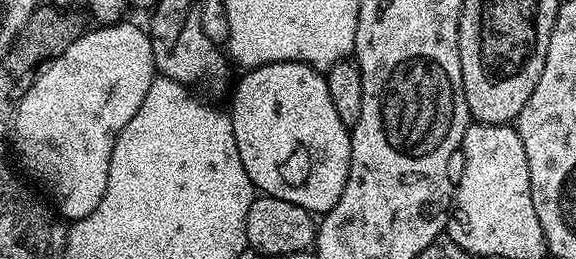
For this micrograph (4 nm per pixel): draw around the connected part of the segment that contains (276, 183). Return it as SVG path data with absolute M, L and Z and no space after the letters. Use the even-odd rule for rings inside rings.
M300 61L269 63L246 70L242 76L229 116L237 151L241 151L241 163L245 163L245 175L249 175L260 194L285 199L285 203L297 203L297 207L305 207L312 215L328 213L333 203L341 199L341 191L345 191L351 162L351 135L349 127L341 123L333 108L326 76Z

